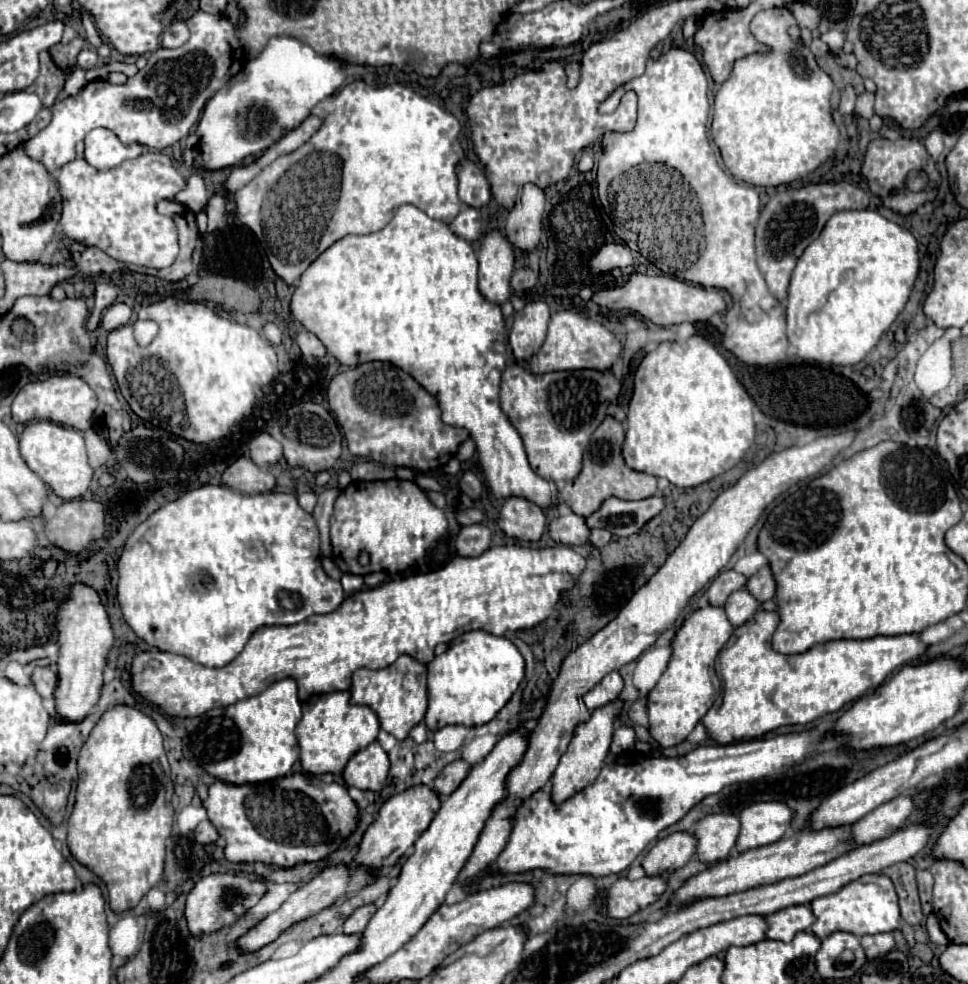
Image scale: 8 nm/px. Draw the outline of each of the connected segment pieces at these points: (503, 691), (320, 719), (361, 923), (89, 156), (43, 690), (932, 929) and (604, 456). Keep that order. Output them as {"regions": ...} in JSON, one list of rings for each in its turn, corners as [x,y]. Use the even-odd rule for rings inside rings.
{"regions":[[[[483,630],[465,632],[461,640],[451,642],[447,652],[427,664],[429,708],[425,724],[439,730],[449,724],[481,726],[495,718],[523,680],[525,662],[513,642]]],[[[333,692],[311,696],[303,702],[303,718],[299,720],[295,734],[301,748],[301,768],[305,774],[341,774],[353,754],[367,748],[377,740],[379,720],[369,706],[357,706],[349,702],[349,692]]],[[[367,904],[367,906],[357,908],[357,910],[345,920],[343,932],[345,932],[345,934],[357,934],[357,932],[363,932],[365,926],[367,926],[367,922],[369,922],[371,916],[375,914],[375,910],[377,910],[377,908],[375,908],[373,904]]],[[[95,128],[85,136],[85,160],[97,170],[109,170],[143,152],[139,144],[123,144],[117,134],[107,128]]],[[[35,668],[31,680],[41,698],[53,698],[57,686],[57,672],[53,668]]],[[[929,914],[929,916],[927,916],[925,926],[927,926],[927,932],[929,932],[929,936],[931,936],[931,940],[933,940],[935,944],[939,944],[939,946],[947,946],[947,944],[949,944],[949,940],[947,940],[947,936],[943,934],[943,930],[941,930],[935,914]]],[[[607,416],[599,428],[595,430],[595,434],[591,436],[591,444],[583,454],[583,470],[581,474],[567,482],[563,492],[559,494],[563,502],[567,502],[575,514],[579,516],[591,516],[595,510],[599,510],[599,506],[615,496],[615,498],[623,498],[623,500],[643,500],[649,498],[657,492],[657,478],[631,470],[621,454],[621,444],[625,440],[625,432],[621,422],[617,422],[613,416]],[[613,464],[613,466],[611,466]]]]}

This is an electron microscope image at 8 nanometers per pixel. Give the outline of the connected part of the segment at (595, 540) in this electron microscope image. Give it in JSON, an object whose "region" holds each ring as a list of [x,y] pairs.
{"region":[[[595,528],[591,532],[591,544],[595,544],[595,546],[605,546],[611,538],[613,538],[613,534],[609,530],[603,530],[603,528]]]}

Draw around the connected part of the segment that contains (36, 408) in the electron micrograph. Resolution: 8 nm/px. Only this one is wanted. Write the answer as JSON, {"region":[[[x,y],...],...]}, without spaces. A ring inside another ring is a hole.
{"region":[[[57,374],[49,376],[41,382],[31,382],[19,390],[13,400],[11,414],[15,422],[31,422],[31,420],[51,420],[57,424],[71,426],[75,430],[87,430],[93,426],[93,414],[97,408],[97,394],[77,376],[71,374]]]}

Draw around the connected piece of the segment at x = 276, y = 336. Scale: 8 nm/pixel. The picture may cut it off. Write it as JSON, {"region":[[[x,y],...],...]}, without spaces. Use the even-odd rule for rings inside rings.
{"region":[[[273,322],[265,324],[263,334],[265,334],[265,338],[267,338],[273,346],[275,346],[275,344],[281,344],[281,330],[279,330],[279,326],[277,326],[277,324],[273,324]]]}

